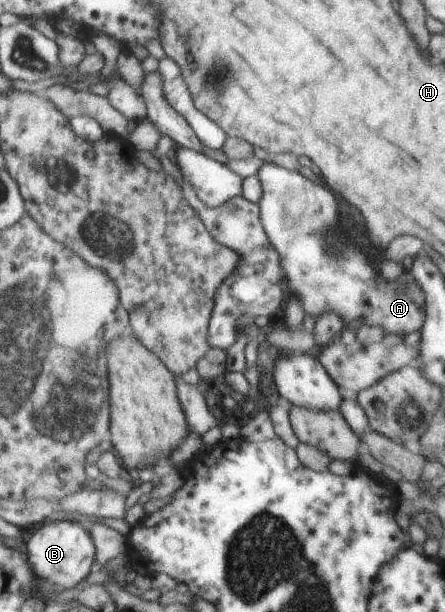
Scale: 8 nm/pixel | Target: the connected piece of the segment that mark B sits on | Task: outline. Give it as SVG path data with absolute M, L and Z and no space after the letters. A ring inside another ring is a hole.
M63 520L50 522L44 526L35 527L27 536L28 562L40 580L52 586L62 586L63 590L76 588L84 583L97 568L96 545L88 529L83 525Z

